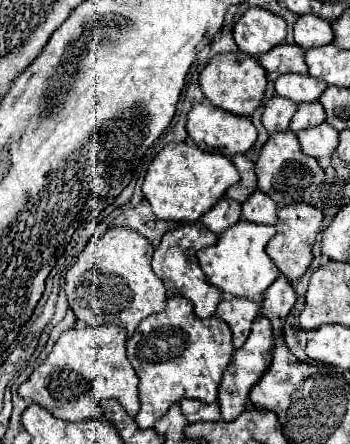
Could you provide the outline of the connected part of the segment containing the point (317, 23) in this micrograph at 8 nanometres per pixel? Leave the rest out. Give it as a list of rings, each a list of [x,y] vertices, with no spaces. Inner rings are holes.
[[[299,16],[299,20],[293,26],[295,42],[303,50],[315,48],[315,46],[327,46],[333,42],[333,30],[327,20],[319,20],[319,16]]]

